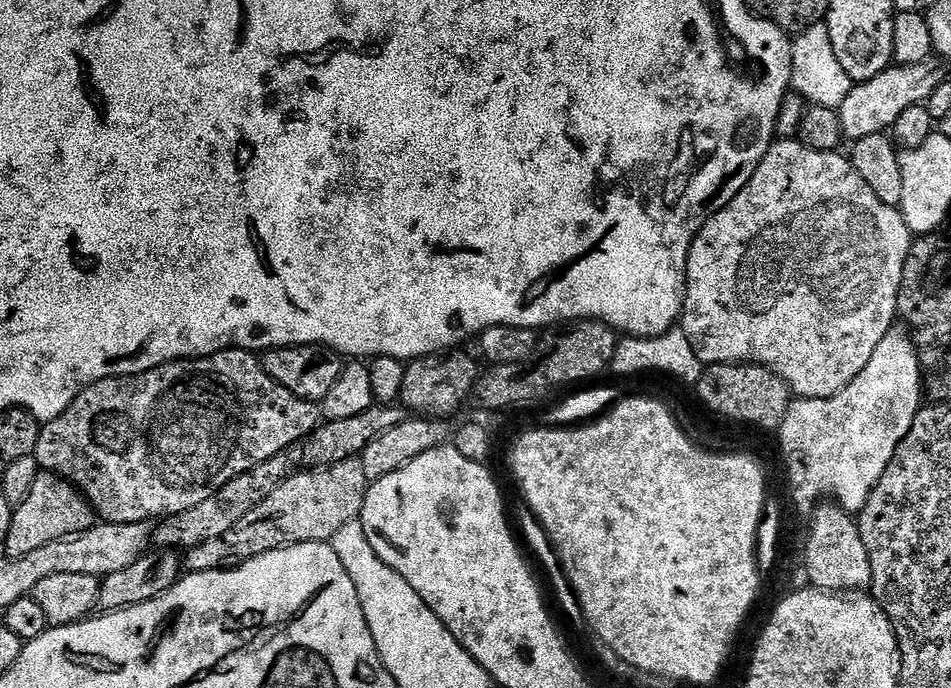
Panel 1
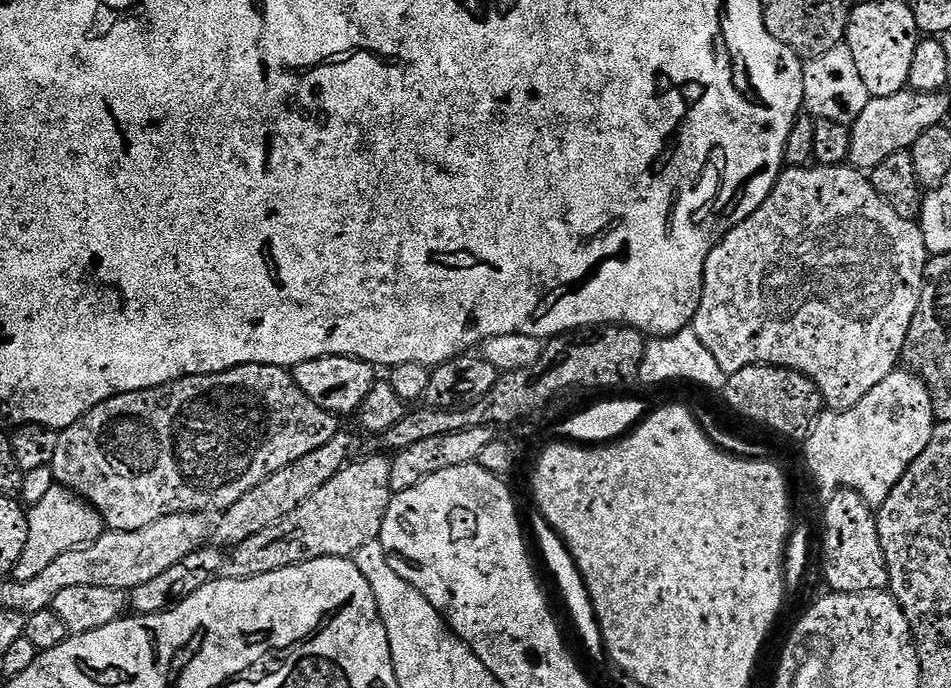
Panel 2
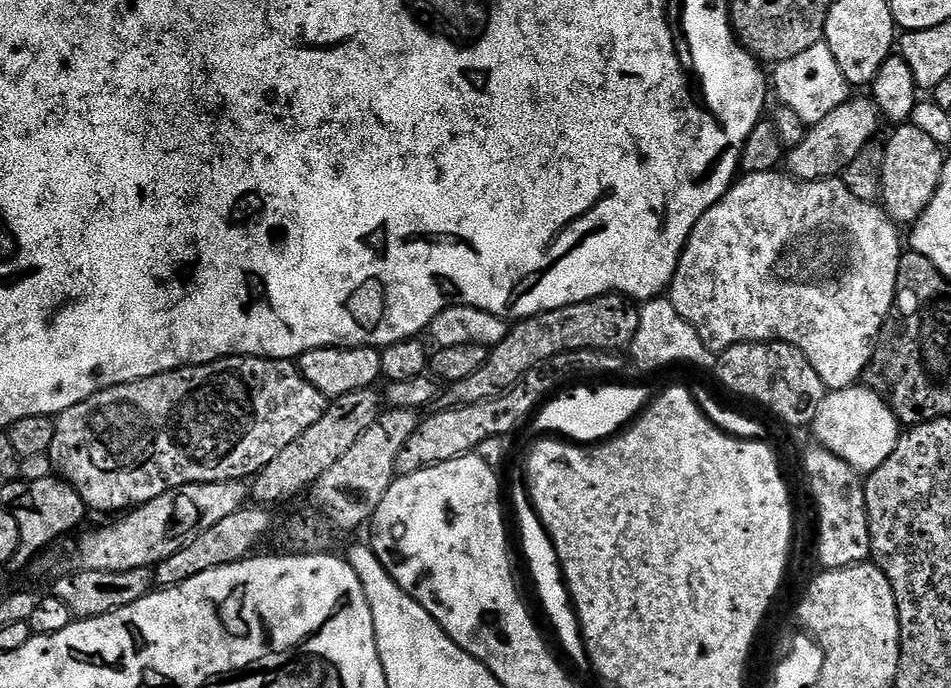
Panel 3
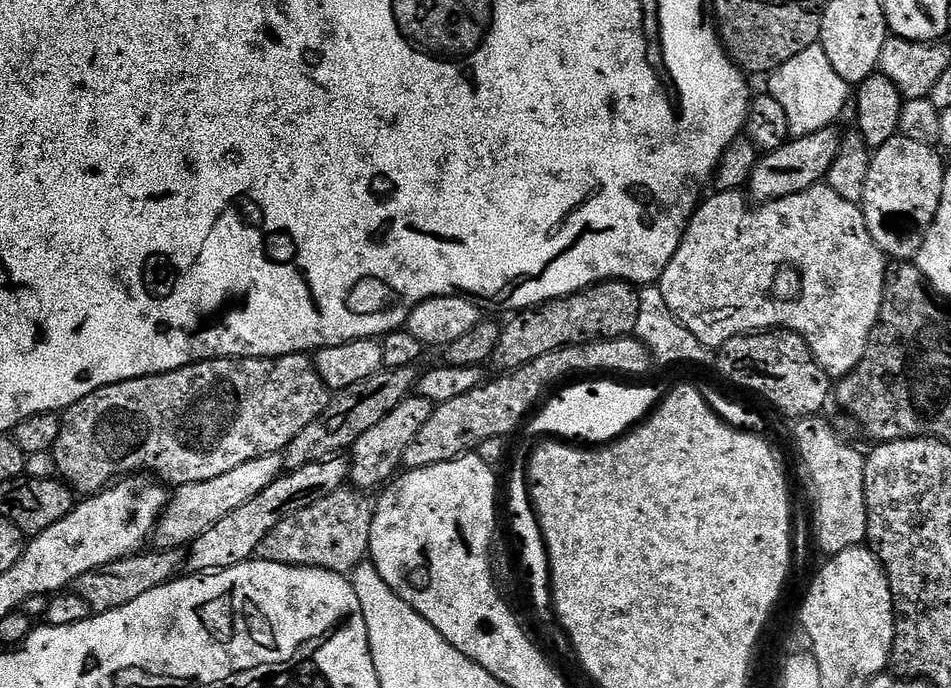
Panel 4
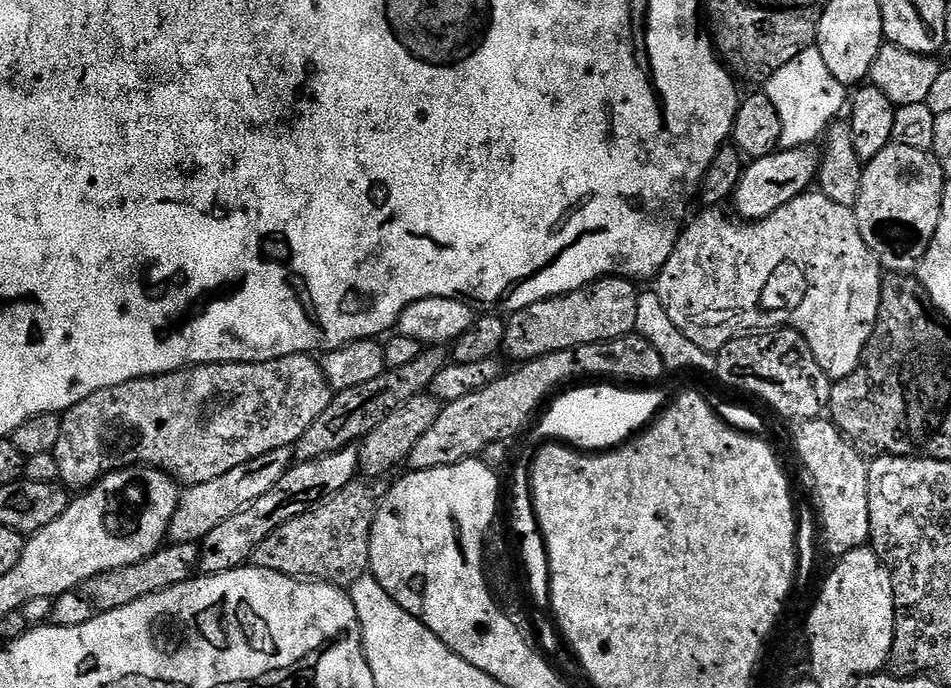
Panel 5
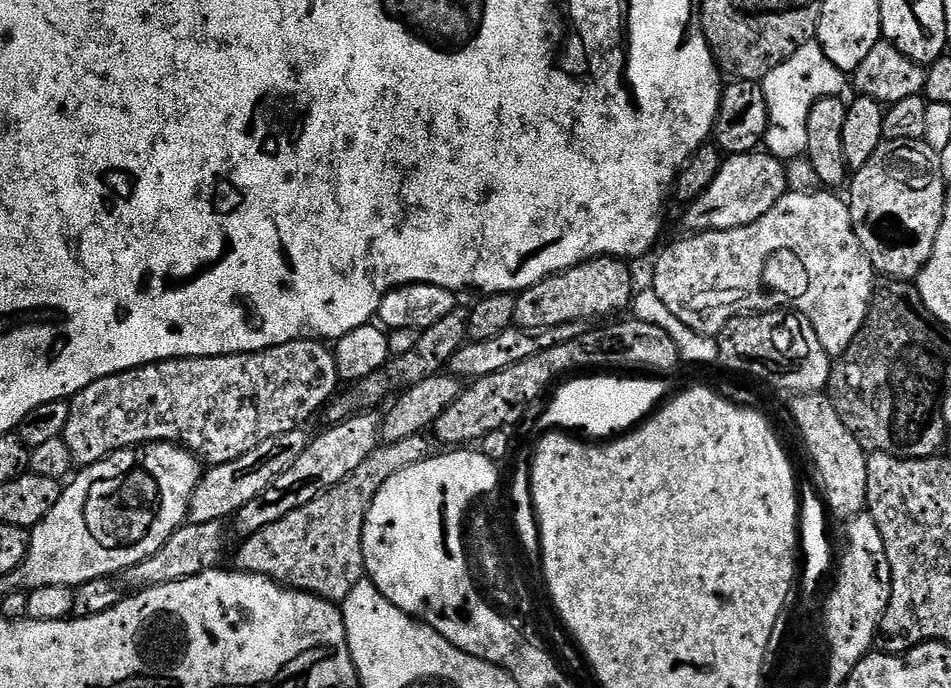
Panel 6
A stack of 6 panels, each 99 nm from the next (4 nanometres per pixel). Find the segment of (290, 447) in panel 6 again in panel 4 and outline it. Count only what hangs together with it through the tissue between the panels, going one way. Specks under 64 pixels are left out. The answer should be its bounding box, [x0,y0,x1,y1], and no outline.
[154,452,286,550]

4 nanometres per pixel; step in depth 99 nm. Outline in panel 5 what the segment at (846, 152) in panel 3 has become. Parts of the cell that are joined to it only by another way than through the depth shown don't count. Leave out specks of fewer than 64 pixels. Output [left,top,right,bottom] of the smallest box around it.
[730,147,818,221]

